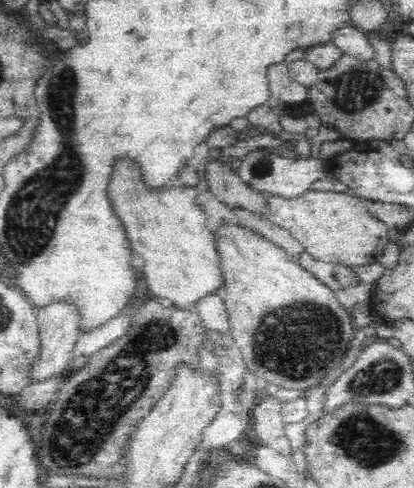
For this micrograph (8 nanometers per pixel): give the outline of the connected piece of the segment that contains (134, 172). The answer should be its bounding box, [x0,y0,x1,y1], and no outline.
[108,163,225,310]

